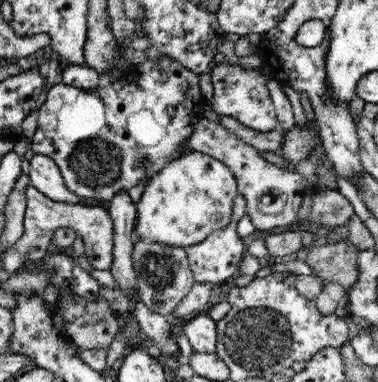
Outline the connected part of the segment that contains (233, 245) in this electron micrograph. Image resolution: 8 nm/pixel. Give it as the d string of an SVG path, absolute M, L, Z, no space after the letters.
M238 194L233 203L230 223L226 227L212 232L204 241L185 249L189 268L193 271L196 282L209 281L210 283L219 283L222 280L236 276L240 262L245 256L243 237L237 232L237 223L244 213L247 213L246 200L244 196Z

